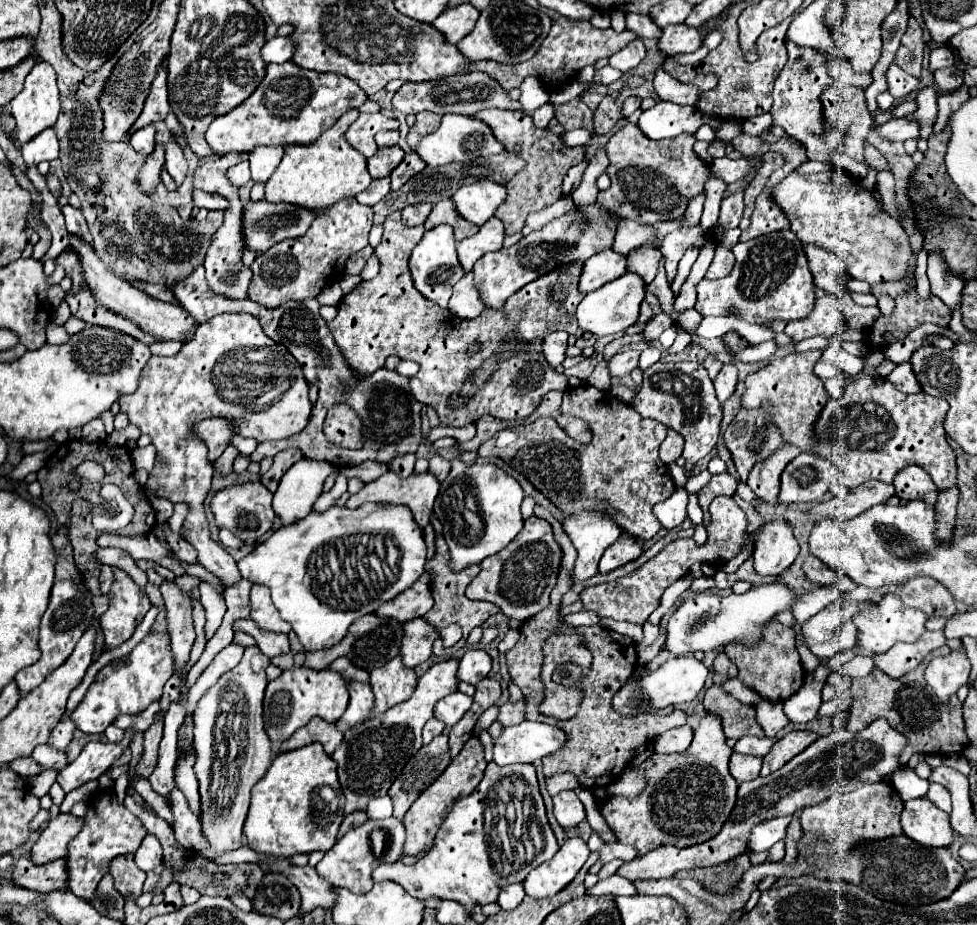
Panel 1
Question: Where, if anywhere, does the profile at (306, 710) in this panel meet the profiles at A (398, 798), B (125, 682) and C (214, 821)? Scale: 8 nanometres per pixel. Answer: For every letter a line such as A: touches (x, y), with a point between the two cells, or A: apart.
A: apart
B: apart
C: touches (263, 719)

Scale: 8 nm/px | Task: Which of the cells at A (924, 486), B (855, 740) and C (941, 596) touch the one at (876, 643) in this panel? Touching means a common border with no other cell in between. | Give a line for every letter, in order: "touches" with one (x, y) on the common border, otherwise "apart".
A: apart
B: apart
C: touches (912, 607)

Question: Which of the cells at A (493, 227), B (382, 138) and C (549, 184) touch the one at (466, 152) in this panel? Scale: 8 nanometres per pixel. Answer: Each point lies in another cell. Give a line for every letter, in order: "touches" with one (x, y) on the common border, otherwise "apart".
A: apart
B: apart
C: touches (491, 130)

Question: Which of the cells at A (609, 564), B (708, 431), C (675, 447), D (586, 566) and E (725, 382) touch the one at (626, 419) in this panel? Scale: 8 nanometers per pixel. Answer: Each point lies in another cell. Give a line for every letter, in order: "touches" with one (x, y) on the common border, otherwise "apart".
A: touches (631, 536)
B: touches (648, 417)
C: touches (659, 447)
D: touches (599, 513)
E: apart

